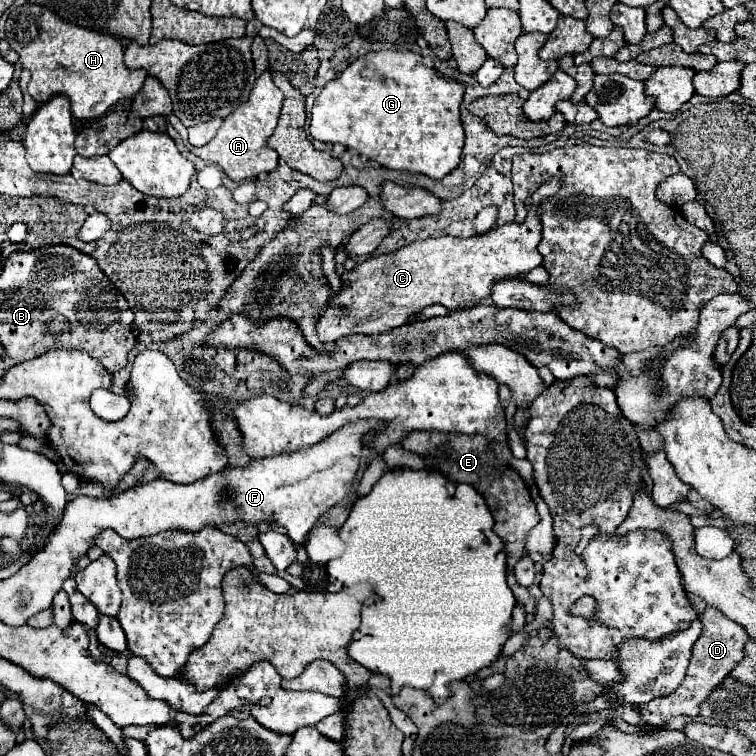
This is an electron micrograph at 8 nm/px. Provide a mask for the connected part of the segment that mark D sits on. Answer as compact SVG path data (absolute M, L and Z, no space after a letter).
M705 607L705 611L701 613L701 619L703 619L703 635L699 635L699 639L695 641L695 647L691 649L689 667L687 667L687 673L685 673L679 689L669 697L653 699L641 707L639 717L655 727L665 725L671 717L677 717L677 715L697 717L699 705L735 669L735 665L745 655L743 653L745 643L751 641L751 635L747 635L747 631L743 631L743 627L739 627L739 623L731 623L731 619L727 619L723 613L715 611L715 607Z

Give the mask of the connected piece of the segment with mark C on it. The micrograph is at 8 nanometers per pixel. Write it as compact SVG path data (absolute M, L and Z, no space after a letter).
M551 179L539 191L535 191L535 195L531 195L531 199L527 201L529 215L527 215L525 223L521 223L521 225L507 223L503 227L493 227L491 231L477 235L477 237L469 237L469 239L445 235L445 237L437 237L437 239L415 241L411 245L401 247L397 253L375 255L375 257L367 259L365 263L359 263L353 271L343 271L341 273L341 281L343 281L341 291L331 295L327 309L323 313L319 313L319 317L317 317L319 341L331 343L341 337L355 335L355 333L361 333L361 335L387 333L387 331L403 325L411 313L421 311L435 303L441 303L449 309L475 307L489 297L495 281L505 279L505 277L515 277L515 275L521 275L521 273L527 273L527 271L539 267L543 263L543 257L537 251L537 245L541 241L541 221L537 217L537 207L539 207L541 199L553 197L559 187L561 187L559 179Z

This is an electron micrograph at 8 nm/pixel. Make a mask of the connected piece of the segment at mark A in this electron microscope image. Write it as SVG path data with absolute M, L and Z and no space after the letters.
M265 71L263 75L257 77L247 103L243 103L239 109L235 109L231 115L227 115L227 119L223 119L223 125L217 131L217 135L205 147L195 149L191 145L189 151L199 155L205 161L213 161L213 163L221 165L223 171L227 173L227 177L237 183L257 177L259 173L273 171L277 167L279 157L277 157L277 151L267 147L267 139L275 131L275 125L277 125L277 119L281 113L281 103L283 103L283 93L273 83L271 73Z

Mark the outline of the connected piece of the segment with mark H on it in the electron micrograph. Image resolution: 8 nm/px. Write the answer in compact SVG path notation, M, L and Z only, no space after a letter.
M25 3L17 9L13 9L7 19L5 39L9 41L11 49L17 51L23 69L27 69L31 73L29 95L37 103L47 103L53 95L67 95L71 101L71 113L77 119L101 117L119 99L133 97L143 87L143 81L147 77L145 69L131 71L125 67L123 47L117 43L117 39L113 35L97 33L97 31L91 31L91 29L85 29L85 27L79 27L73 23L65 23L59 15L55 15L53 11L49 11L47 7L41 7L41 5Z

